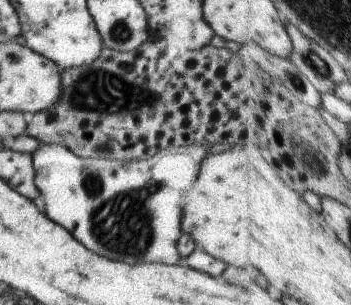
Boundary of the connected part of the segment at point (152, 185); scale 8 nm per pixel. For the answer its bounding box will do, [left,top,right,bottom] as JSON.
[32,142,208,265]

